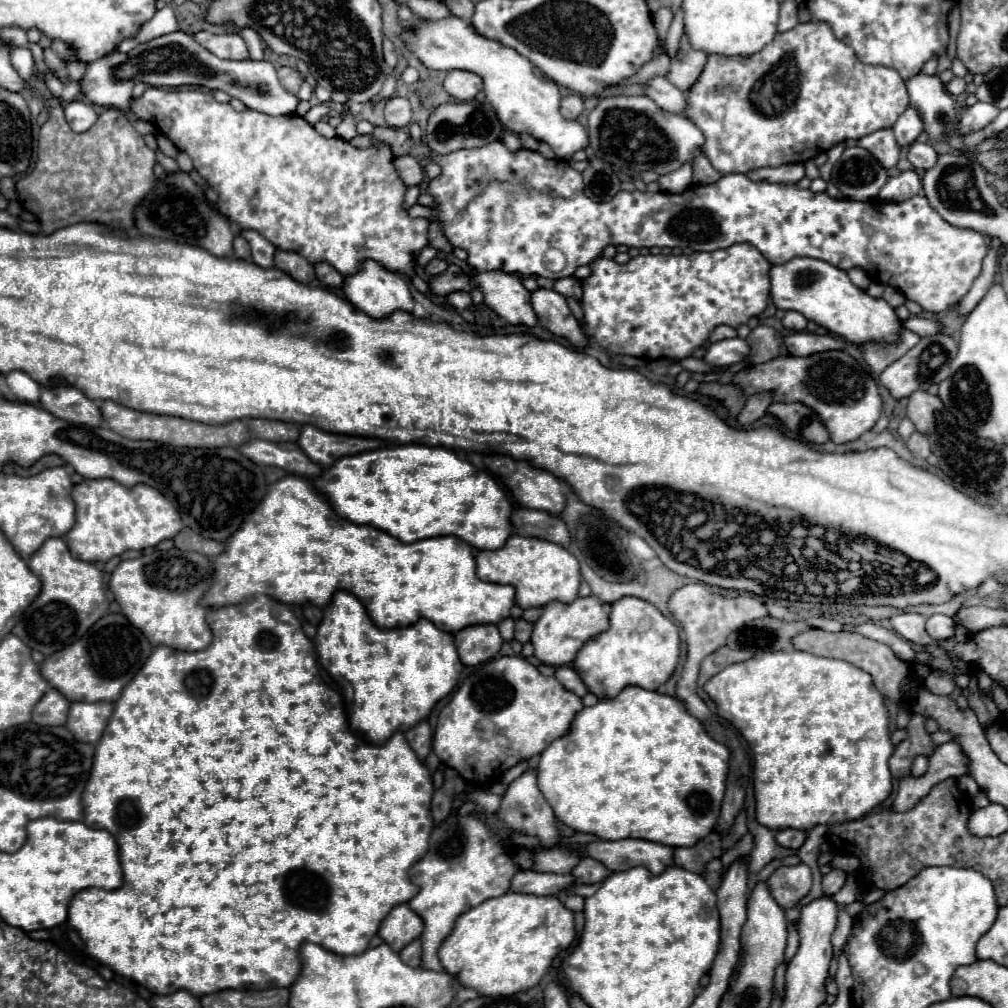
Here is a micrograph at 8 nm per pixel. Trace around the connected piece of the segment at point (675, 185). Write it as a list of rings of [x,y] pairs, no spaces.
[[[682,164],[682,168],[668,172],[666,176],[658,178],[662,192],[684,192],[692,184],[692,166]]]

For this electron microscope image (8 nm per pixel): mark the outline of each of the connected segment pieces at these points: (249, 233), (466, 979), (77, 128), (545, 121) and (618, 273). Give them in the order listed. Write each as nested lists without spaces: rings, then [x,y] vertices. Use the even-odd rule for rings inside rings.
[[[240,230],[240,234],[248,240],[250,252],[252,252],[252,262],[262,266],[262,268],[272,268],[274,266],[274,252],[276,248],[258,232],[254,230]]]
[[[506,892],[498,898],[484,900],[482,904],[464,912],[452,930],[452,934],[442,942],[438,956],[444,970],[462,986],[478,990],[482,996],[510,996],[514,992],[524,992],[538,986],[544,980],[552,958],[568,948],[576,936],[574,914],[556,896],[530,896],[520,892]]]
[[[82,100],[70,102],[64,108],[64,116],[66,116],[66,122],[70,124],[70,128],[74,132],[86,132],[98,120],[94,106],[88,102],[82,102]]]
[[[450,16],[436,22],[424,22],[418,30],[404,30],[402,40],[420,58],[426,68],[432,70],[468,70],[484,78],[486,100],[498,114],[504,128],[512,132],[528,132],[536,140],[550,144],[556,158],[570,160],[574,152],[588,146],[588,132],[578,120],[566,120],[560,114],[560,92],[552,80],[540,80],[534,74],[530,60],[516,50],[488,40],[474,32],[470,22]]]
[[[734,244],[726,250],[716,250],[716,252],[694,252],[692,256],[674,256],[674,254],[646,254],[646,256],[636,256],[630,258],[626,264],[618,264],[612,258],[604,258],[602,254],[598,258],[594,258],[590,262],[590,270],[592,274],[588,278],[582,280],[582,330],[586,334],[586,338],[614,354],[624,354],[624,356],[636,356],[636,358],[650,358],[650,360],[658,360],[658,358],[676,358],[682,360],[686,356],[692,356],[692,352],[700,346],[704,346],[708,342],[708,336],[712,334],[712,330],[716,326],[732,326],[738,328],[740,324],[746,324],[752,316],[758,316],[766,304],[768,304],[768,296],[770,296],[770,280],[768,280],[768,270],[770,270],[770,262],[752,246],[752,244]]]

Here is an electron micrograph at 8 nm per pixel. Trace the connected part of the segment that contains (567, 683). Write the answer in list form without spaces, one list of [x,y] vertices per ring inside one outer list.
[[[560,666],[560,668],[556,668],[554,676],[560,680],[560,684],[562,684],[566,690],[574,692],[574,694],[580,696],[580,698],[588,692],[586,684],[582,682],[582,678],[578,676],[578,672],[576,672],[572,666]]]

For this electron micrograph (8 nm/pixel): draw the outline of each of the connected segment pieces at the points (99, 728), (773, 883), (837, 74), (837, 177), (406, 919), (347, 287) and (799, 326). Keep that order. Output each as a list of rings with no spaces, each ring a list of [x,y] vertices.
[[[72,702],[66,728],[74,734],[76,740],[96,744],[108,724],[112,710],[112,702]]]
[[[806,864],[780,866],[768,878],[770,892],[782,908],[796,906],[812,888],[812,870]]]
[[[800,22],[796,24],[790,32],[778,32],[776,38],[762,48],[762,52],[756,52],[754,56],[708,56],[708,62],[700,74],[700,78],[684,92],[686,96],[686,116],[690,122],[694,122],[702,134],[704,134],[704,144],[702,144],[702,152],[704,156],[710,160],[710,164],[720,172],[720,174],[734,174],[734,172],[750,172],[754,168],[764,168],[764,166],[782,166],[782,164],[790,164],[790,162],[806,162],[814,156],[818,156],[820,152],[828,152],[834,144],[840,144],[848,138],[862,138],[866,134],[872,134],[876,130],[882,128],[892,128],[894,122],[898,120],[898,116],[908,108],[910,100],[908,100],[908,92],[904,86],[904,80],[900,78],[900,74],[894,68],[886,68],[886,66],[878,66],[878,64],[864,64],[858,60],[854,48],[850,48],[848,44],[844,44],[842,40],[838,40],[832,32],[832,28],[826,22]]]
[[[854,146],[842,152],[832,168],[830,182],[844,194],[844,198],[866,202],[878,198],[878,192],[888,178],[888,170],[882,168],[870,152]]]
[[[400,904],[390,910],[390,914],[382,920],[378,936],[390,944],[394,952],[400,952],[406,944],[416,940],[424,930],[422,918],[410,910],[408,904]]]
[[[364,260],[360,264],[360,272],[346,276],[344,284],[342,284],[342,292],[344,296],[356,306],[362,308],[362,312],[366,312],[372,318],[382,318],[382,316],[390,316],[396,310],[404,310],[404,312],[412,312],[414,308],[414,300],[410,294],[410,286],[406,282],[406,278],[398,272],[390,272],[386,270],[382,264],[374,262],[374,260]]]
[[[786,312],[786,316],[782,318],[782,326],[792,332],[802,332],[806,328],[806,324],[808,324],[808,320],[800,312]]]

